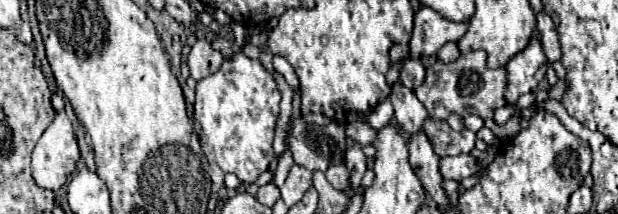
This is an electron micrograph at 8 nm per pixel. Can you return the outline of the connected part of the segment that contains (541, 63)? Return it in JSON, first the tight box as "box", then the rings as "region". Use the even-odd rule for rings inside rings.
{"box":[506,35,548,105],"region":[[[534,35],[528,43],[528,47],[520,53],[516,53],[506,63],[508,73],[508,87],[506,87],[506,101],[512,105],[522,93],[534,91],[536,85],[546,77],[548,71],[548,57],[544,55],[544,47],[540,39]]]}

